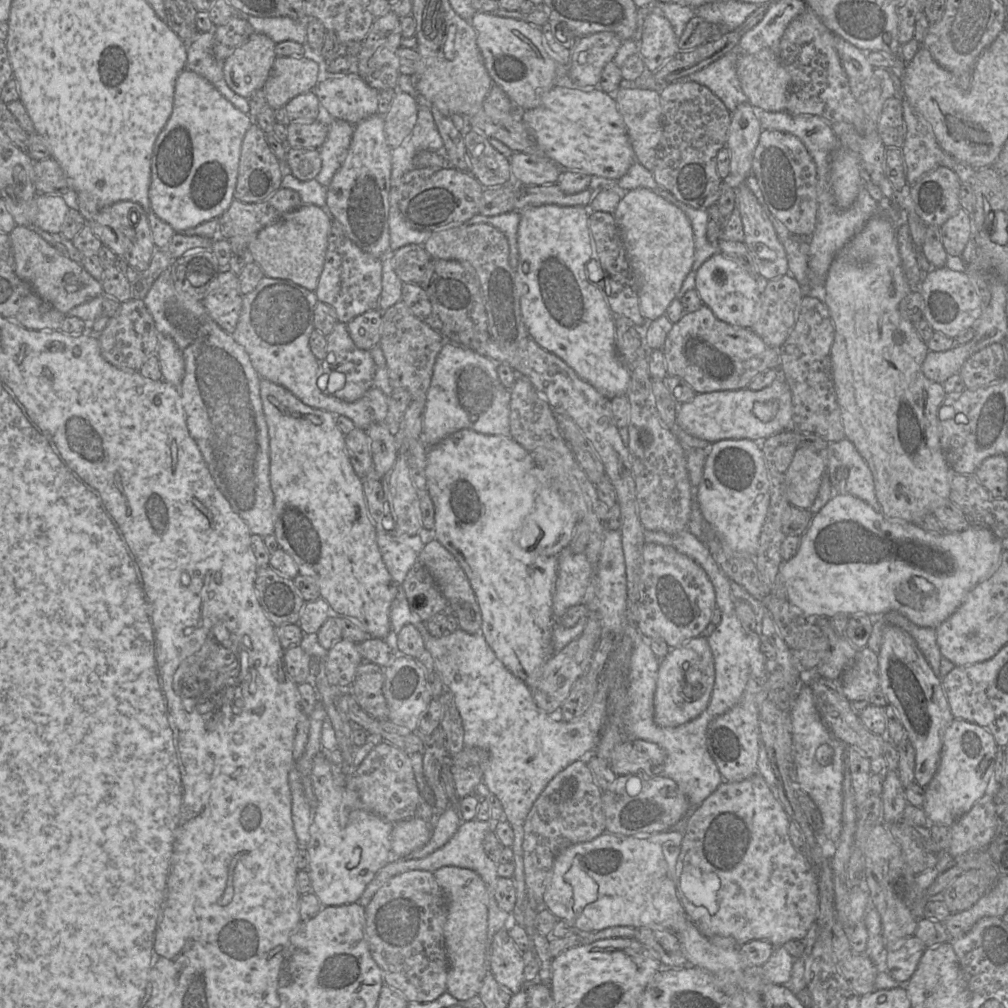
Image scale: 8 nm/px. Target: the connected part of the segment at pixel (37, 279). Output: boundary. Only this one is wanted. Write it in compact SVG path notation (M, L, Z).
M16 225L9 236L16 275L59 312L67 315L74 307L105 295L100 281L93 278L81 264L61 255L35 231L33 226Z

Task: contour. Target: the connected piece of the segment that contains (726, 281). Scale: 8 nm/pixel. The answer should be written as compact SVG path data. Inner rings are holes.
M717 253L698 269L695 288L703 302L719 319L732 326L751 328L757 321L761 293L769 280L757 278L745 271L736 261Z

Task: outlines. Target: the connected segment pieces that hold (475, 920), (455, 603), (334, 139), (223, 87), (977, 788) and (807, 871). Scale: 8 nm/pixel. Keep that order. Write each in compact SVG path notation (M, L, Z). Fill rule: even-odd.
M456 866L440 867L433 872L447 900L444 924L445 949L449 962L446 988L457 1000L468 1000L476 995L489 971L487 963L488 896L485 883L473 870Z
M433 539L424 545L418 561L431 574L441 593L453 608L459 628L469 634L479 633L482 624L481 610L469 580L455 557L438 540Z
M327 116L323 118L327 119L328 133L326 140L318 149L321 157L321 170L315 179L327 188L348 152L354 125L340 119L329 119Z
M214 31L200 32L187 43L185 68L209 81L219 93L241 112L249 113L249 102L227 85L224 74L224 61L217 60L213 54Z
M954 719L946 729L937 770L925 787L923 811L930 825L951 826L968 813L985 794L994 794L993 774L999 750L993 735L984 727Z
M758 773L739 782L723 781L699 807L694 808L689 812L684 821L684 837L681 843L681 852L678 856L678 861L676 864L676 883L678 890L679 882L688 883L689 870L695 869L701 872L709 872L716 875L720 883L720 889L717 893L719 910L716 914L710 914L710 912L702 906L695 906L687 899L687 897L683 897L682 899L681 905L683 906L688 918L704 936L708 938L713 936L731 937L739 946L744 945L752 940L765 940L771 943L774 948L776 948L778 946L782 946L789 940L803 940L809 931L814 929L819 914L818 873L817 869L814 867L808 856L799 852L792 845L789 838L790 821L790 818L784 811L775 794L771 791L765 780Z

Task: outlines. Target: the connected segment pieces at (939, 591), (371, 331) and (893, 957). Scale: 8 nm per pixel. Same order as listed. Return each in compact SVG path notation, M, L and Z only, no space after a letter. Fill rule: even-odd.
M834 494L831 500L817 514L814 514L808 531L804 535L804 546L799 557L794 561L786 563L782 579L786 582L790 601L802 613L810 618L833 619L839 614L867 615L870 617L880 616L891 611L897 611L920 627L937 628L943 621L951 616L963 603L971 590L982 581L990 578L998 569L1003 553L1001 539L995 536L985 527L969 526L967 529L956 532L941 534L931 533L923 530L916 524L901 520L890 519L882 512L876 512L868 503L851 494ZM913 577L922 577L934 586L933 593L923 593L915 583Z
M373 309L347 323L348 333L355 346L370 351L381 339L382 312Z
M915 936L908 937L898 949L890 949L887 954L886 971L901 988L906 989L926 946Z

